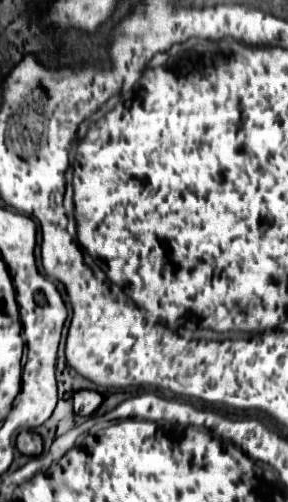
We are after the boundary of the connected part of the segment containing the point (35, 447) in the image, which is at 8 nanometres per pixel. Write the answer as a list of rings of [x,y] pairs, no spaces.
[[[21,432],[17,436],[17,448],[25,456],[39,456],[43,452],[43,440],[35,432]]]

